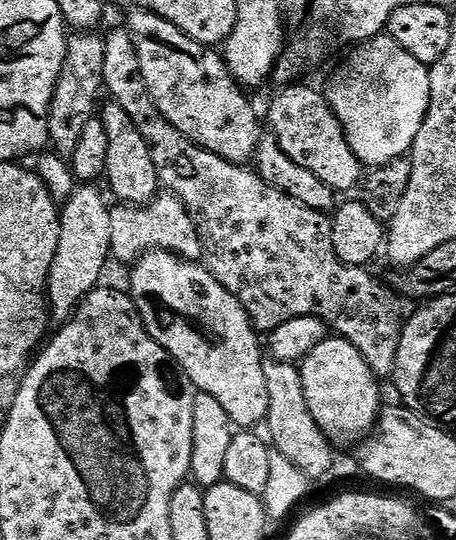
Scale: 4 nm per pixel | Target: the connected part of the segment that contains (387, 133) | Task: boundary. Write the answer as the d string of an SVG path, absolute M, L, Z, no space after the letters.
M388 34L358 43L354 48L357 49L346 58L345 65L334 74L327 99L347 134L351 150L355 150L366 169L372 170L410 155L415 134L419 134L419 126L423 126L423 118L429 109L431 78L427 65L419 62L419 58L411 58L411 54Z

